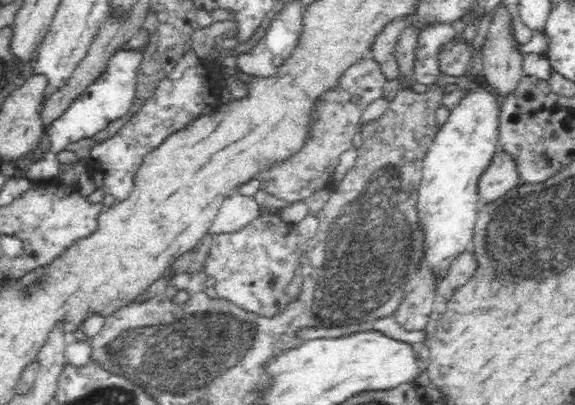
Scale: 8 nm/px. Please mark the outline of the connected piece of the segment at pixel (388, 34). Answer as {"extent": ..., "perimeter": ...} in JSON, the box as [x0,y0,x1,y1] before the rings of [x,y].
{"extent":[369,18,410,80],"perimeter":[[[406,18],[396,19],[390,25],[387,25],[372,45],[369,56],[380,64],[382,72],[390,80],[400,77],[400,64],[398,64],[398,58],[396,58],[396,45],[398,45],[398,39],[400,39],[402,31],[408,28],[410,24],[410,21]]]}

